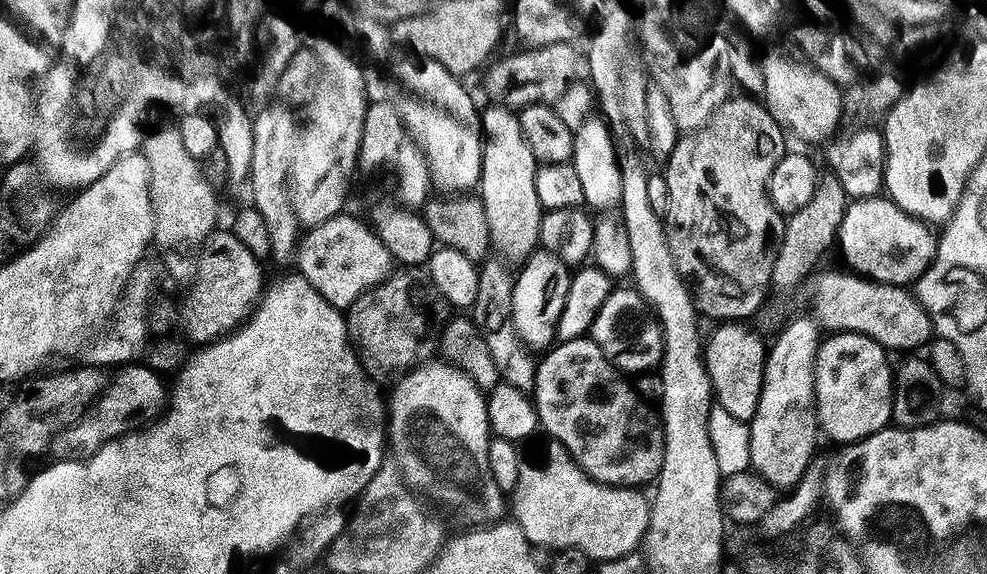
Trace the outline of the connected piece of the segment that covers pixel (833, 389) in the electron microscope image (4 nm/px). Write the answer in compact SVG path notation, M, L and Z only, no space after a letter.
M829 332L808 351L812 421L825 441L845 440L881 427L893 407L893 357L865 332Z

